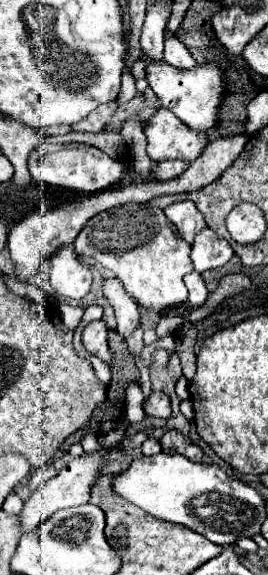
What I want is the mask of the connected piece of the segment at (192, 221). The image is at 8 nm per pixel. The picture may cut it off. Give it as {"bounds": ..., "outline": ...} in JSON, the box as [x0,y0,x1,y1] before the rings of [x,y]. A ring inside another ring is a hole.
{"bounds":[164,201,206,243],"outline":[[[192,201],[172,203],[164,209],[164,213],[178,227],[182,239],[188,241],[188,243],[192,243],[194,237],[206,227],[206,221],[204,221],[202,213],[196,209],[196,205]]]}

